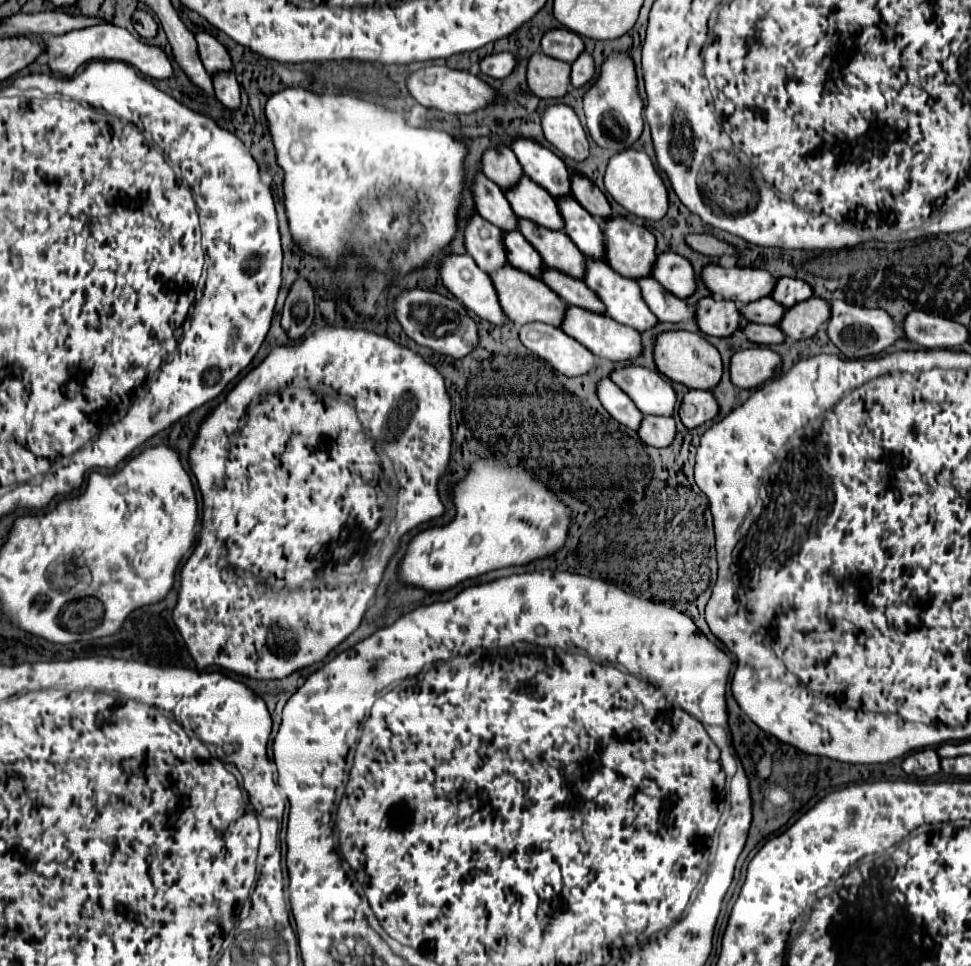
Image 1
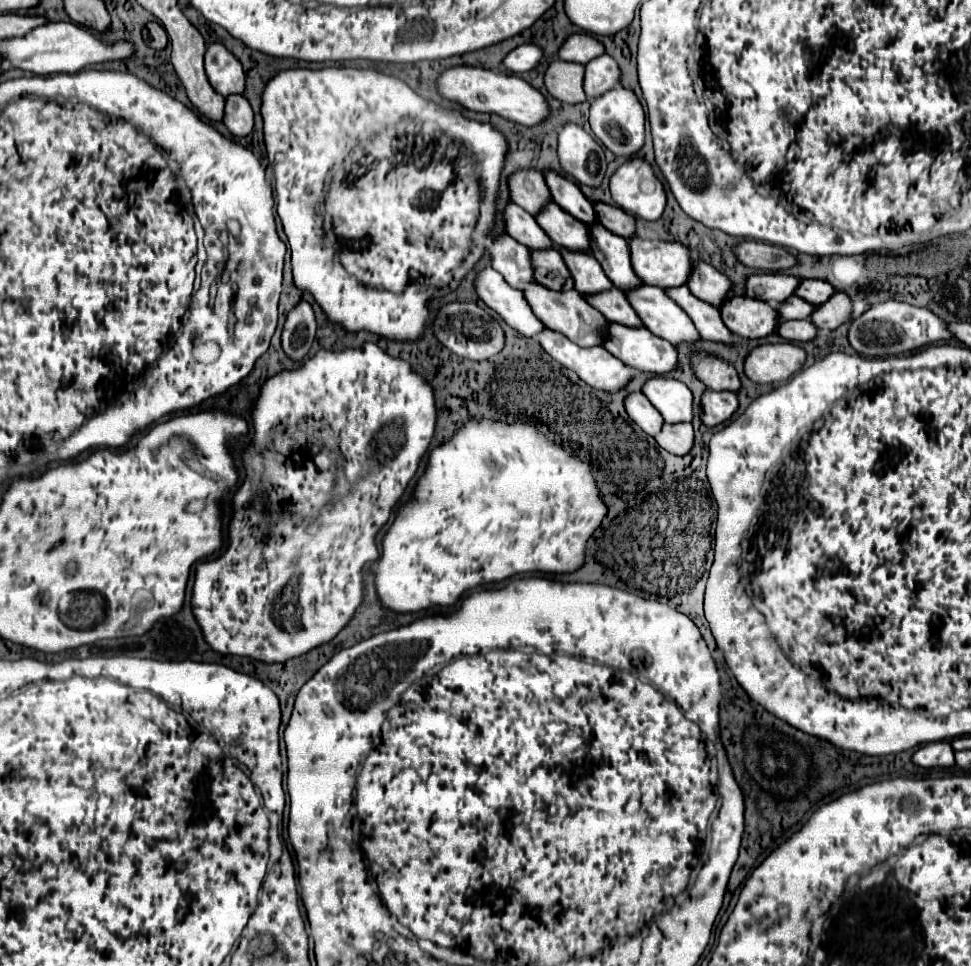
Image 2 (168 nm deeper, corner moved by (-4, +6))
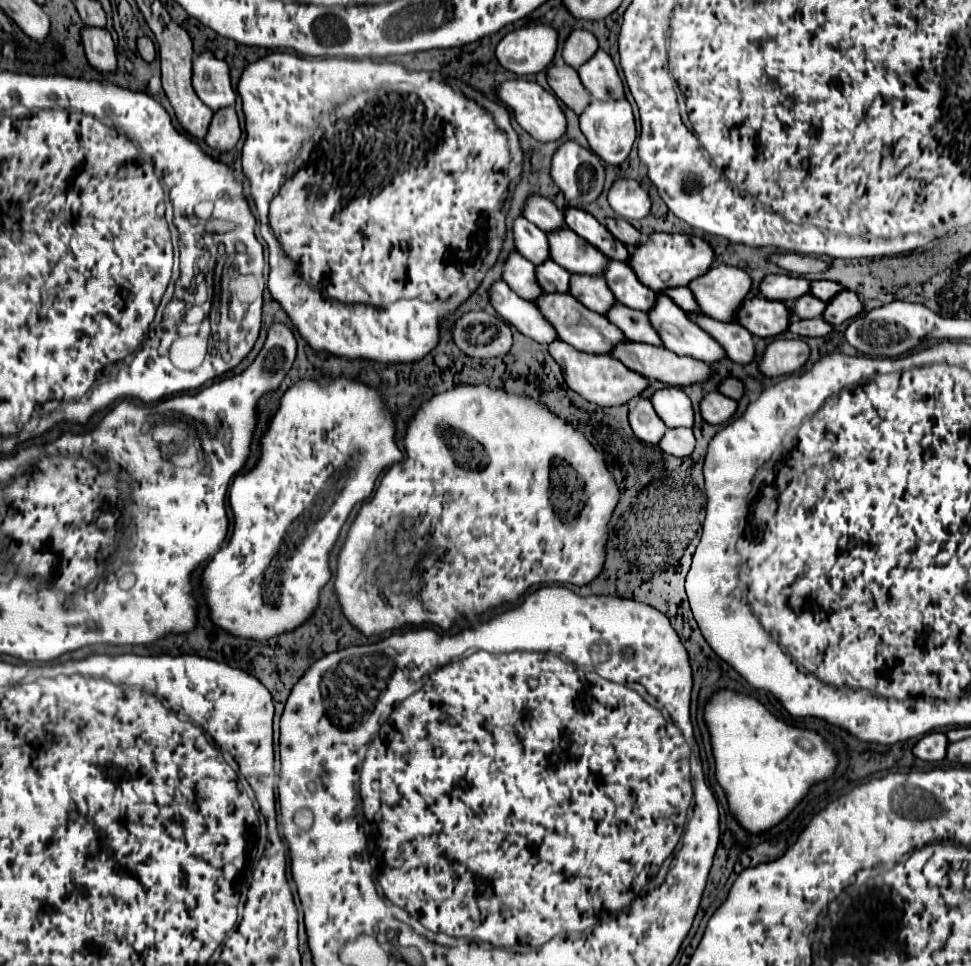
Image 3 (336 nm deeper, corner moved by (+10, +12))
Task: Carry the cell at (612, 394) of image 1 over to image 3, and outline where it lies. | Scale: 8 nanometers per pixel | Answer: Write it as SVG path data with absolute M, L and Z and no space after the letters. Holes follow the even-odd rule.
M639 398L639 402L629 410L629 424L631 424L635 436L649 444L659 444L659 440L667 428L663 424L663 420L655 414L655 410L647 398Z

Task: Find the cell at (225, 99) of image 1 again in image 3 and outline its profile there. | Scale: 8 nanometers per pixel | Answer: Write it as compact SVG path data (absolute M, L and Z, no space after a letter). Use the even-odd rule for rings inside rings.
M227 106L225 110L217 110L213 114L205 142L215 150L231 150L237 144L239 136L241 136L241 128L235 108Z

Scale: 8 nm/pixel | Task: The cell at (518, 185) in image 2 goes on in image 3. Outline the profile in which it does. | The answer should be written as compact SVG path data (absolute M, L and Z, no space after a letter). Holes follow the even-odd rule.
M529 194L529 200L525 200L523 204L523 216L535 226L539 226L543 232L565 226L561 210L541 194Z

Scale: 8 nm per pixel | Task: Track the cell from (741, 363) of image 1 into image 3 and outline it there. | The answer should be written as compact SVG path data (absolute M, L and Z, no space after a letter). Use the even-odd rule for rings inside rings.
M775 340L761 356L759 372L767 378L799 370L809 358L809 346L803 340Z

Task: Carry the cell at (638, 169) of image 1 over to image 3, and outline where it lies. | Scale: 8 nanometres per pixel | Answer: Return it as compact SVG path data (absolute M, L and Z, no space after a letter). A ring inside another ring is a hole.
M625 176L615 178L607 192L607 200L611 208L625 220L641 220L651 208L649 194L641 188L641 184Z

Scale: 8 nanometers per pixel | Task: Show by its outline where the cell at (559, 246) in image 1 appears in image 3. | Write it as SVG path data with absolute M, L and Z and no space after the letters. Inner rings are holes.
M571 274L569 292L589 310L599 314L605 314L615 304L615 296L609 290L605 278L573 278Z

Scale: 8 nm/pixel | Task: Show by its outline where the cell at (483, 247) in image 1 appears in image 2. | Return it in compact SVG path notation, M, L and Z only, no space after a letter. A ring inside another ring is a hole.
M499 236L497 246L491 246L491 256L493 270L497 270L509 286L525 290L527 284L535 282L531 252L527 252L517 240L511 240L511 236Z

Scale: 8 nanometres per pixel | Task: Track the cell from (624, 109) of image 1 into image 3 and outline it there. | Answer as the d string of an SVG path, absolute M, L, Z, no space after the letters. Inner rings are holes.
M625 98L609 100L609 102L591 100L589 106L585 108L585 112L579 116L579 126L581 126L581 132L585 134L591 150L607 164L621 164L629 156L631 146L635 142L635 120L633 120L631 106Z

